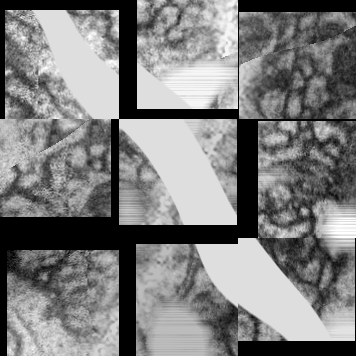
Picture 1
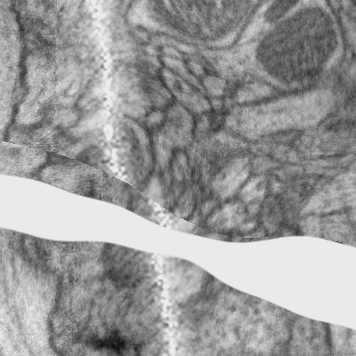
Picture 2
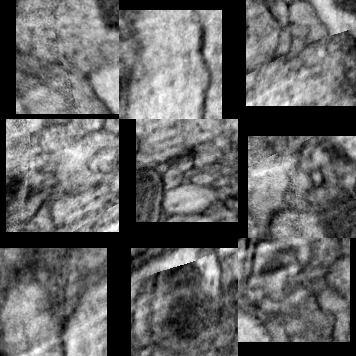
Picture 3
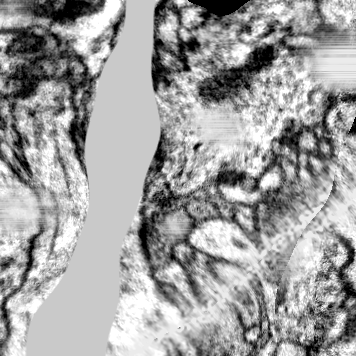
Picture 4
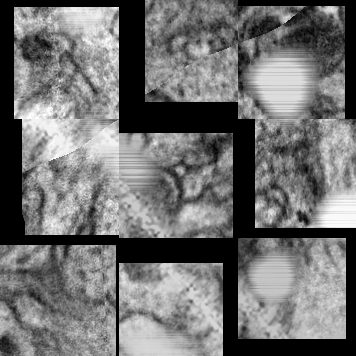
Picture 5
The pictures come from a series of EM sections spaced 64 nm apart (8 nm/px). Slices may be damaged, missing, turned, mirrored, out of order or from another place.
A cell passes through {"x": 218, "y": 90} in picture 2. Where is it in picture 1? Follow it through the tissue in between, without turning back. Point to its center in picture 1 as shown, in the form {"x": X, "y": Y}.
{"x": 297, "y": 82}

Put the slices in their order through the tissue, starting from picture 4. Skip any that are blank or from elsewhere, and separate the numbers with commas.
4, 3, 5, 1, 2

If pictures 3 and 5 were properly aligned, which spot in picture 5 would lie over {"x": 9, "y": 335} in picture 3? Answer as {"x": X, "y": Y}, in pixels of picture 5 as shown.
{"x": 313, "y": 144}

